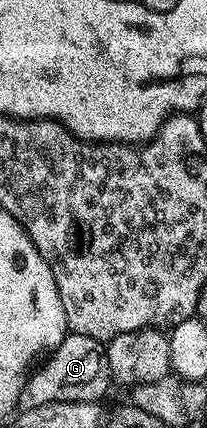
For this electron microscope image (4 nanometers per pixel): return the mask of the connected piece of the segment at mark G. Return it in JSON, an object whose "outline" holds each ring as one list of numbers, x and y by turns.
{"outline":[[67,334,63,343,56,350,49,352,46,361,42,368,39,366,29,372,18,398,19,408,36,409,36,405,48,405,48,401,98,403,105,397,106,390,112,387,105,346,92,337]]}

